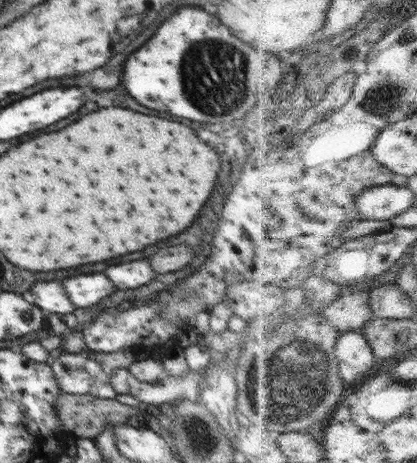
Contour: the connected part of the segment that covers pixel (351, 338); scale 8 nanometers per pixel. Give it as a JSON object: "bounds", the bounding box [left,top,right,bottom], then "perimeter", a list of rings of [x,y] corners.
{"bounds":[336,330,378,387],"perimeter":[[[345,330],[336,346],[337,355],[341,361],[341,373],[346,383],[357,387],[363,373],[370,373],[378,357],[375,349],[363,331]]]}

